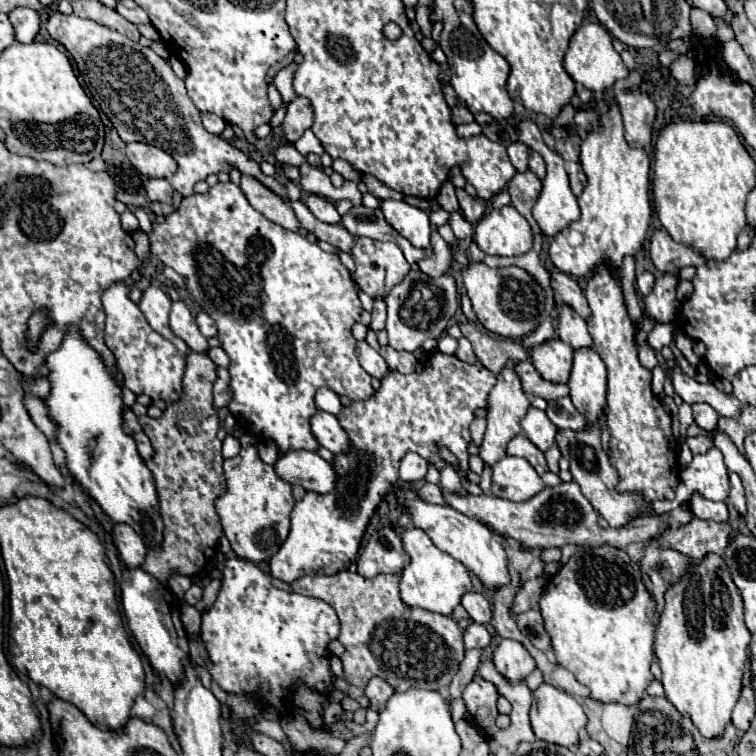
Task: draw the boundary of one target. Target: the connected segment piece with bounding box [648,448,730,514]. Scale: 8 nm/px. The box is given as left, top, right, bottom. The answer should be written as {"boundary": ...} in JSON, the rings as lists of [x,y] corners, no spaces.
{"boundary":[[[710,448],[708,452],[694,456],[692,462],[682,468],[676,498],[672,502],[652,502],[648,510],[656,510],[658,514],[672,510],[674,506],[688,502],[692,494],[700,494],[708,500],[726,500],[728,490],[728,468],[724,466],[722,452],[718,448]]]}

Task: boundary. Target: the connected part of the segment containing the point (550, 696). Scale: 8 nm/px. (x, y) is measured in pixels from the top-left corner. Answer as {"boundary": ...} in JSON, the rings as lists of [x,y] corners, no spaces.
{"boundary":[[[542,682],[538,686],[538,690],[534,692],[534,706],[530,710],[530,724],[532,724],[532,730],[538,740],[560,744],[570,750],[576,750],[578,748],[578,734],[586,726],[586,722],[588,722],[588,718],[586,718],[582,706],[564,690],[558,690],[558,688]]]}

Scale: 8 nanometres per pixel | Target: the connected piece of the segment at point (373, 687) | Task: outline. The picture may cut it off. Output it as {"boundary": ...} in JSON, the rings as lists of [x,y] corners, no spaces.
{"boundary":[[[372,678],[372,680],[368,682],[364,694],[366,694],[368,700],[370,700],[370,710],[378,710],[378,712],[380,712],[380,710],[386,708],[386,704],[388,704],[388,700],[392,698],[394,690],[392,690],[388,684],[384,684],[384,680]]]}

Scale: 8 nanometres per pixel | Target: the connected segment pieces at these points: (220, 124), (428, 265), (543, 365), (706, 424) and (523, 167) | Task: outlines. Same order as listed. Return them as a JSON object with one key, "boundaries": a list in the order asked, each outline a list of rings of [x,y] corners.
{"boundaries":[[[[208,112],[202,114],[202,124],[204,124],[204,128],[206,128],[210,134],[214,134],[214,136],[220,136],[222,130],[226,128],[226,122],[224,122],[220,116],[208,114]]],[[[438,232],[431,233],[430,244],[434,248],[434,256],[428,260],[420,260],[418,266],[426,276],[440,278],[452,264],[452,248],[442,240]]],[[[552,338],[532,350],[534,368],[538,374],[554,384],[566,384],[572,372],[574,350],[560,338]]],[[[700,402],[700,404],[694,404],[694,406],[692,406],[692,410],[694,410],[694,420],[696,420],[696,424],[698,424],[700,428],[704,428],[704,430],[716,428],[718,412],[716,412],[710,404]]],[[[512,142],[508,146],[510,162],[518,172],[526,172],[528,170],[528,154],[530,154],[530,148],[526,144],[522,144],[522,142]]]]}

